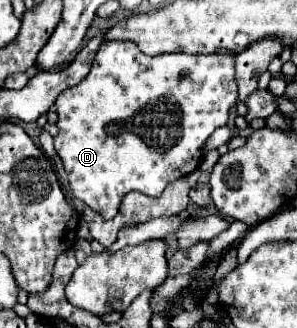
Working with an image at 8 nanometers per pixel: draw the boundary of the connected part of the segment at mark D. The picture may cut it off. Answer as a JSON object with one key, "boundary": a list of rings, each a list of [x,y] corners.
{"boundary":[[[114,40],[114,42],[104,42],[98,52],[96,52],[96,60],[92,64],[92,70],[90,74],[74,88],[70,90],[64,90],[58,98],[56,98],[56,108],[58,108],[58,136],[54,138],[54,148],[58,152],[58,156],[62,158],[64,162],[64,168],[68,172],[68,180],[70,180],[70,188],[74,192],[74,196],[82,202],[86,202],[94,212],[98,212],[102,218],[110,220],[118,214],[118,208],[120,208],[120,202],[122,198],[136,190],[136,192],[142,192],[146,196],[160,196],[164,192],[164,188],[174,182],[176,178],[182,178],[182,176],[188,176],[190,172],[194,172],[202,158],[204,158],[204,152],[202,152],[202,146],[204,142],[208,140],[208,136],[224,126],[228,122],[228,114],[230,114],[230,108],[234,106],[234,102],[238,100],[238,86],[236,86],[236,76],[234,76],[234,56],[232,54],[208,54],[208,56],[190,56],[190,54],[162,54],[162,56],[146,56],[142,54],[136,44],[132,42],[122,42],[122,40]]]}

